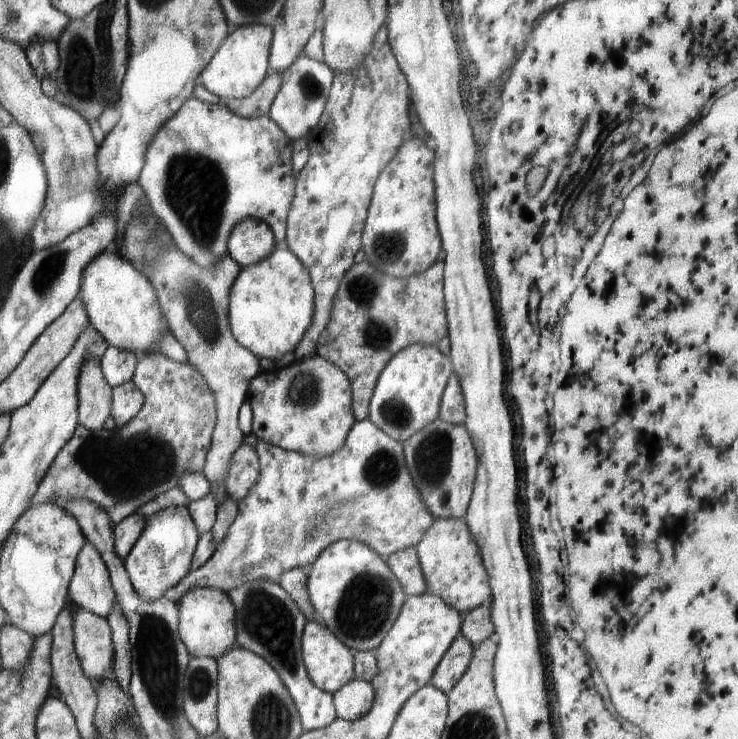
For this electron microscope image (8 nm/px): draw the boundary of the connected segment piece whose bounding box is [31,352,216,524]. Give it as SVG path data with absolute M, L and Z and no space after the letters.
M148 352L138 357L131 381L143 394L144 402L138 414L124 426L116 426L112 432L106 428L91 431L79 424L74 436L58 452L40 481L31 500L32 505L55 502L58 497L88 499L103 508L109 514L112 524L115 524L172 488L180 487L181 476L186 471L203 472L205 456L210 450L215 429L216 409L213 392L202 374L190 363L180 364L162 353Z

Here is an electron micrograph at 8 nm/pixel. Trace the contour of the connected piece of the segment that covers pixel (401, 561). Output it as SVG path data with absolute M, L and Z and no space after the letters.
M415 547L391 554L386 558L386 562L400 581L406 597L427 592L426 579Z

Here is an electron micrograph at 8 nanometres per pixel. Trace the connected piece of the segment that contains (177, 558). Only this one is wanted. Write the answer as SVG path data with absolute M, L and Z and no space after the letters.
M186 507L170 508L146 519L146 526L123 560L128 578L134 590L145 601L155 601L165 596L165 592L175 587L191 570L191 562L199 532Z

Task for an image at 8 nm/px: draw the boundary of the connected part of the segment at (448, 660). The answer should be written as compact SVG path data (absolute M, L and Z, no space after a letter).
M460 632L440 660L430 682L448 694L466 672L473 655L471 642Z

